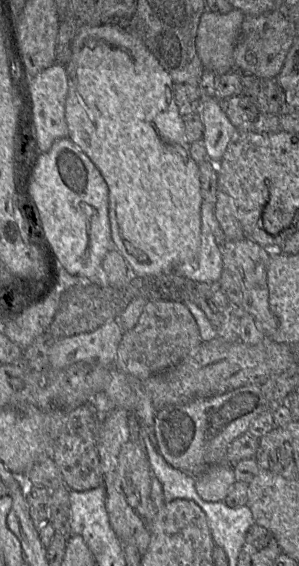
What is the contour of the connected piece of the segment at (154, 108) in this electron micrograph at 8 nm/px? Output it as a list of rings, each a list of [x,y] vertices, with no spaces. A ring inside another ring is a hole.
[[[80,23],[71,43],[71,58],[65,69],[68,78],[68,94],[65,103],[68,138],[89,157],[108,186],[108,216],[114,248],[121,253],[137,277],[174,273],[177,266],[189,263],[197,256],[201,241],[201,204],[203,198],[201,195],[199,165],[190,155],[190,144],[185,137],[184,120],[178,111],[174,83],[170,75],[140,38],[133,36],[128,31],[119,30],[110,24],[92,26]]]

